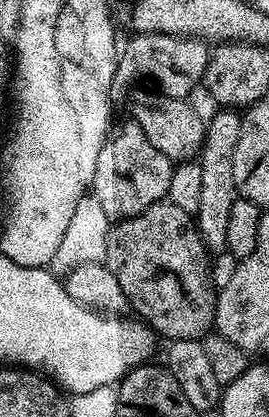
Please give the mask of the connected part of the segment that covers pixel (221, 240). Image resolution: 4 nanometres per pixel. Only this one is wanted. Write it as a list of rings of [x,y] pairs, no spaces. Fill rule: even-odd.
[[[222,107],[214,118],[206,121],[206,137],[202,140],[200,164],[203,170],[200,190],[200,207],[196,214],[198,233],[211,254],[226,253],[228,218],[232,203],[238,197],[236,179],[232,175],[232,155],[236,151],[236,142],[240,140],[242,117],[233,108]]]

